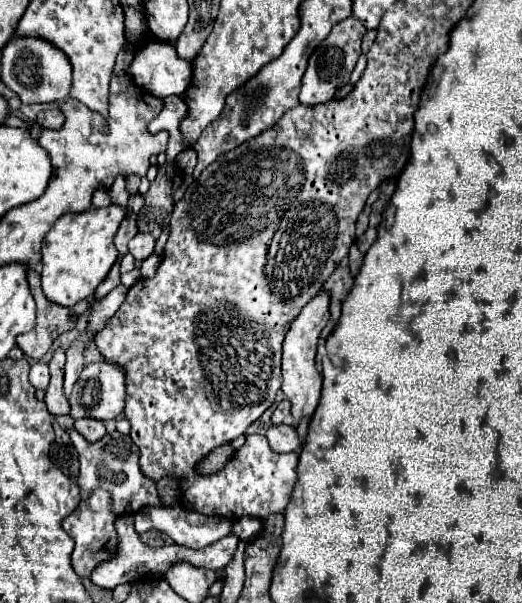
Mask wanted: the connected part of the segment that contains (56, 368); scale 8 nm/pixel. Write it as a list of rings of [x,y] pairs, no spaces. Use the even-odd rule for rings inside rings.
[[[57,349],[57,351],[53,353],[51,363],[49,363],[51,383],[49,383],[47,393],[45,393],[47,409],[49,409],[53,415],[65,415],[65,413],[69,413],[69,409],[71,409],[67,397],[63,395],[63,365],[65,365],[65,351],[63,351],[63,349]]]

